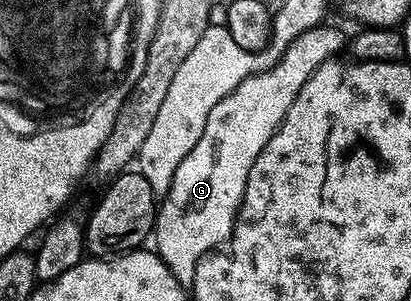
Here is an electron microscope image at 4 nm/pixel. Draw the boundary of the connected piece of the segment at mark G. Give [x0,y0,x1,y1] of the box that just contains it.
[153,25,345,285]

